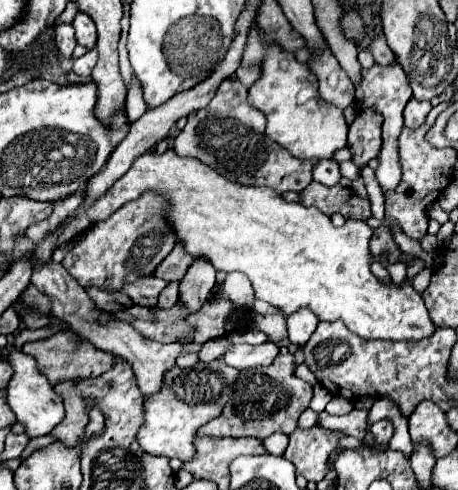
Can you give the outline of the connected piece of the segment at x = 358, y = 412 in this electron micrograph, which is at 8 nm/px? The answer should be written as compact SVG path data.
M356 407L350 413L342 415L342 417L332 417L326 411L322 411L318 415L316 425L324 427L324 429L334 429L334 431L346 431L346 435L352 435L356 439L364 439L366 431L368 431L368 407Z

